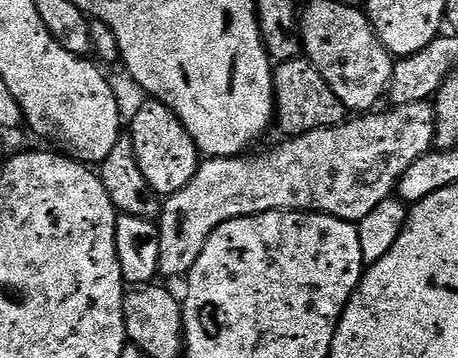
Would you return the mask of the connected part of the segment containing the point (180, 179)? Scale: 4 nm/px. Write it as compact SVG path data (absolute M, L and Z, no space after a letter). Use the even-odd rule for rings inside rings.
M147 101L144 107L137 108L129 134L133 149L137 149L137 165L141 165L145 181L153 185L160 197L177 193L177 189L185 189L185 185L193 181L193 173L197 173L201 162L201 152L195 148L193 137L189 137L185 125L181 125L179 118L164 103Z

